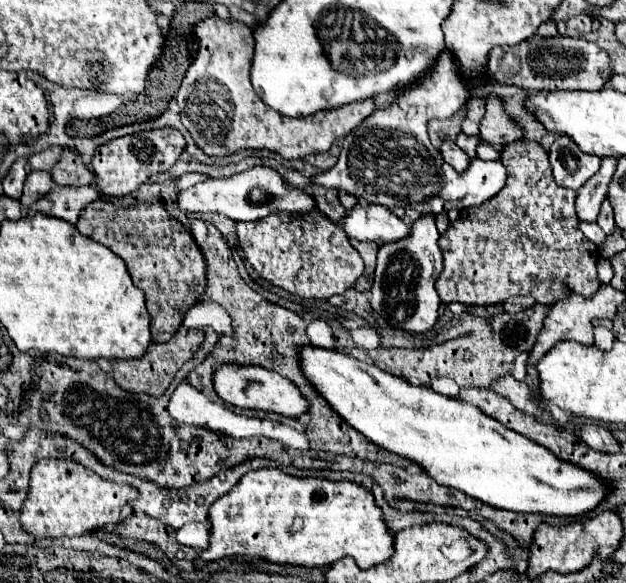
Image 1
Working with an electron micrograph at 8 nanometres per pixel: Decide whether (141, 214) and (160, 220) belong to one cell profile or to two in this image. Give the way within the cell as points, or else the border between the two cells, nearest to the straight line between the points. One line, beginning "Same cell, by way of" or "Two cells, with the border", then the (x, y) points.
Same cell, by way of (156, 214)

